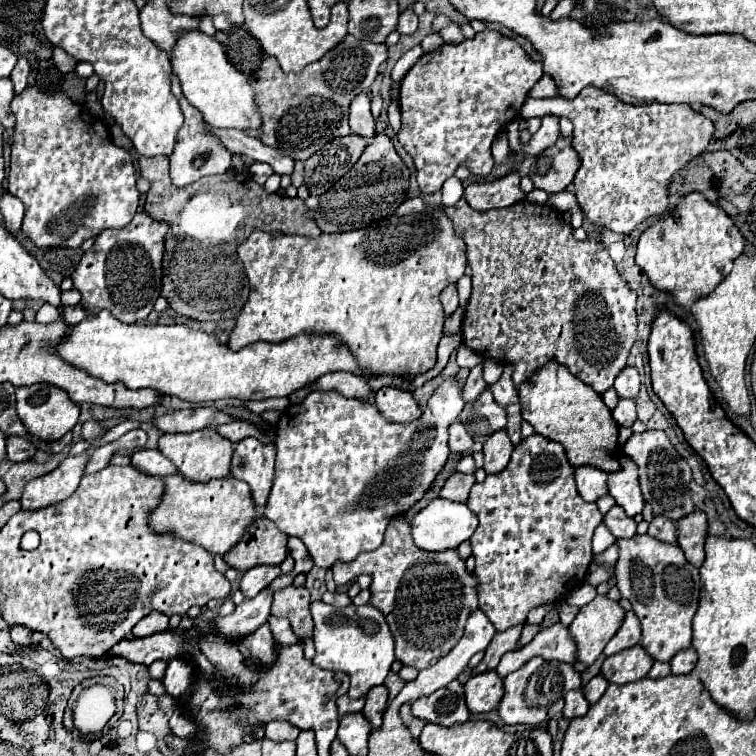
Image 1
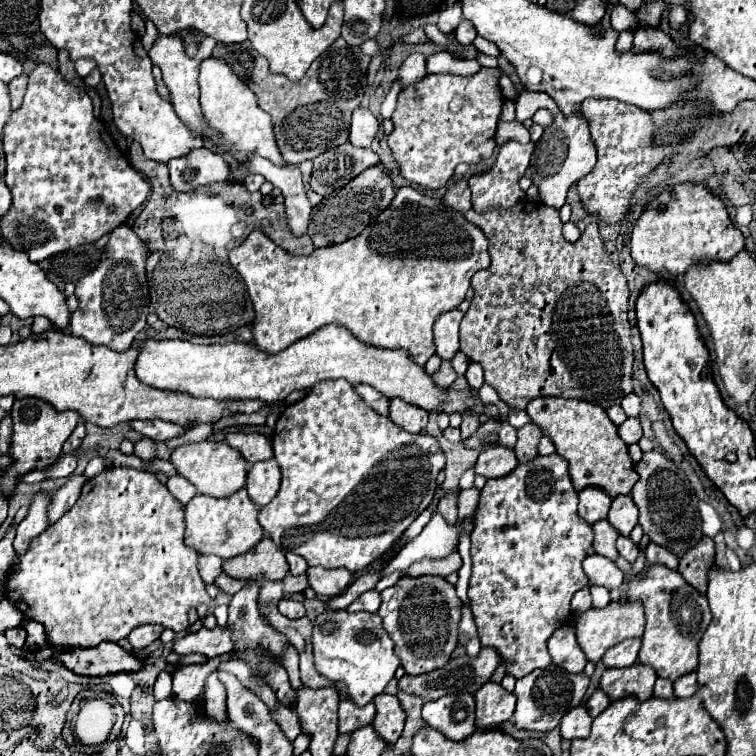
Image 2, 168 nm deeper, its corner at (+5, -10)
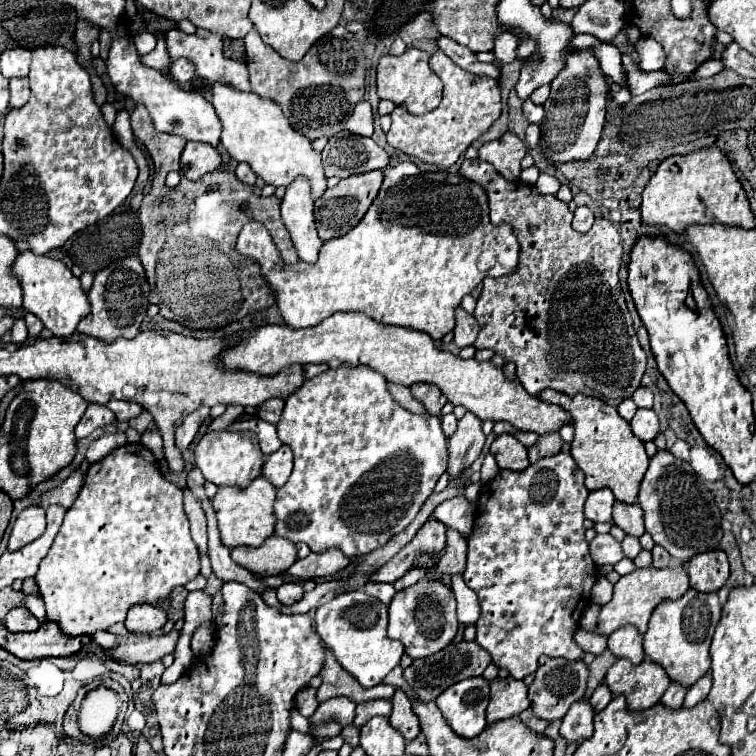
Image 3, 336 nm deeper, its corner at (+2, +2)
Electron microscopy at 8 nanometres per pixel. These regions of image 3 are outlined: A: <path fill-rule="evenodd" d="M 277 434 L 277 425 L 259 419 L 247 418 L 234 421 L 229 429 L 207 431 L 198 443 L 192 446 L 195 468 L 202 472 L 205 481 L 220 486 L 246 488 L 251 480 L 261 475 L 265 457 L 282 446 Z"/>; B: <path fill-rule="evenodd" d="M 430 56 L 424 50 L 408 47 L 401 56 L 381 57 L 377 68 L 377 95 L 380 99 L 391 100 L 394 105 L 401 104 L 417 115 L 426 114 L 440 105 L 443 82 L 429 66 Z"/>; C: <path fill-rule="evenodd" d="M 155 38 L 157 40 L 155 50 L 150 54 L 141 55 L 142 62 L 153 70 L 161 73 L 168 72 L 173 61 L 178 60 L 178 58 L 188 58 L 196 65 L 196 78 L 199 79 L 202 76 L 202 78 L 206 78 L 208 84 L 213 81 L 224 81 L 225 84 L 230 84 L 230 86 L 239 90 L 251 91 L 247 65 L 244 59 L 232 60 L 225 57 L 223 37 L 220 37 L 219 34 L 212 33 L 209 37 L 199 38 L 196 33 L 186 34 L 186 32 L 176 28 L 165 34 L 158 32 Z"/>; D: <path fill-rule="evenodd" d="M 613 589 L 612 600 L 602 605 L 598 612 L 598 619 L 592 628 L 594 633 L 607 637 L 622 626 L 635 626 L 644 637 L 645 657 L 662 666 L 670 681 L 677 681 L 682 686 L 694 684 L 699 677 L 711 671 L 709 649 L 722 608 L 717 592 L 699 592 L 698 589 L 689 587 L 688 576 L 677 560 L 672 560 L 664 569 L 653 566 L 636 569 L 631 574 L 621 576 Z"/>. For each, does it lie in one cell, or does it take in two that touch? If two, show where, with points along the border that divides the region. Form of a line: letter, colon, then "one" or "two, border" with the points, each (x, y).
A: two, border (229, 428), (232, 430), (251, 430), (258, 439), (258, 447), (265, 456)
B: one
C: two, border (165, 34), (167, 53), (173, 60)
D: two, border (689, 587), (675, 598), (664, 598), (653, 609), (643, 634)

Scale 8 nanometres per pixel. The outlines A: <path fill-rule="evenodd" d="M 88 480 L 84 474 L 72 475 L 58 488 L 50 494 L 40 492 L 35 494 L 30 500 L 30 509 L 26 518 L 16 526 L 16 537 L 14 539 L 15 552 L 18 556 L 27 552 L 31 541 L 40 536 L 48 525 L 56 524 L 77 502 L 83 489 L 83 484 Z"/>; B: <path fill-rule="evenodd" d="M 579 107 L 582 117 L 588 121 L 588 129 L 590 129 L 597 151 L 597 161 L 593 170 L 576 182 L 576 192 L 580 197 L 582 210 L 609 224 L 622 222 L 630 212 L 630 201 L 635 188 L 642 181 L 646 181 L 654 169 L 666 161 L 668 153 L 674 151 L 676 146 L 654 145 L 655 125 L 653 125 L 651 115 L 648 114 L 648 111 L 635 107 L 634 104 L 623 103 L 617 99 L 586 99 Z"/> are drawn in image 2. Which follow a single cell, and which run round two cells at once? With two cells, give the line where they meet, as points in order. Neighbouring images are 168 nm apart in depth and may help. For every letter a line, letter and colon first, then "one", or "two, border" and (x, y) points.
A: two, border (51, 494), (47, 504), (48, 524)
B: one

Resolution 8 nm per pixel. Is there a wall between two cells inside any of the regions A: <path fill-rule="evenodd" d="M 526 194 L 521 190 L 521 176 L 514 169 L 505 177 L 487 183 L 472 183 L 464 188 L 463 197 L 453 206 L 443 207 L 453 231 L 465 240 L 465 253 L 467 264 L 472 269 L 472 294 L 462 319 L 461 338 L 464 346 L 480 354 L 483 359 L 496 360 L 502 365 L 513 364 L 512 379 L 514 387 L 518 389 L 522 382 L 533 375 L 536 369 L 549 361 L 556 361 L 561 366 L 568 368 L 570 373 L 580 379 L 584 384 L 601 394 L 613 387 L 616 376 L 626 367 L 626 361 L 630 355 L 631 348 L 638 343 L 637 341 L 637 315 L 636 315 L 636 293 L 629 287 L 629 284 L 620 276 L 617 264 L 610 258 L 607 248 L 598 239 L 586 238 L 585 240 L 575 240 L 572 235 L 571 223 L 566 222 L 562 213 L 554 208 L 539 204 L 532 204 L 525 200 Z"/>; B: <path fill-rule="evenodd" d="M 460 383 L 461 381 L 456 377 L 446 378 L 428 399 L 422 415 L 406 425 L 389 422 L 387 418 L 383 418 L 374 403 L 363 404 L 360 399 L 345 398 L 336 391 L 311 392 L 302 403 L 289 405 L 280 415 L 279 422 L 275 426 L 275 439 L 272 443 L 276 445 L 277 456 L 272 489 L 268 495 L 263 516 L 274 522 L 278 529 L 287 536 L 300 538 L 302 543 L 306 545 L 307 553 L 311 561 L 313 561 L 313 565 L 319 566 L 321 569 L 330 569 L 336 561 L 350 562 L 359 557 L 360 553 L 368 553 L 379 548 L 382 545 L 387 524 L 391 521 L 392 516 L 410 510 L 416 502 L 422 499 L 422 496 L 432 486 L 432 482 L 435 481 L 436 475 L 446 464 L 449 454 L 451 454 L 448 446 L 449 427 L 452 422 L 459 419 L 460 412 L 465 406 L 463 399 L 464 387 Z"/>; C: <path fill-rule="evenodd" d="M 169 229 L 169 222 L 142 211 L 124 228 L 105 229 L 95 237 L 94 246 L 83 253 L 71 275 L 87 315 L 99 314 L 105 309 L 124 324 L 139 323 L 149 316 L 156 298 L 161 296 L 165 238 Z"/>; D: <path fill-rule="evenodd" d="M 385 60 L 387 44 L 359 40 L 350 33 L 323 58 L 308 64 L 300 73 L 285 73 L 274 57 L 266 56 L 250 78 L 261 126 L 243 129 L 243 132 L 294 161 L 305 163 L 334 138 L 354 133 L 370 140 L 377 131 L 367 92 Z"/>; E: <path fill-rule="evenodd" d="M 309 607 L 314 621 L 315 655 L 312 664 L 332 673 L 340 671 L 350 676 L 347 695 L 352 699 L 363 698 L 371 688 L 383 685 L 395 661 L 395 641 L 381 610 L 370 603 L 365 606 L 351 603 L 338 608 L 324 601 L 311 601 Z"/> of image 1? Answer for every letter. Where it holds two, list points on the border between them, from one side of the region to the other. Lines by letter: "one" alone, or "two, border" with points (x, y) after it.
A: two, border (463, 196), (473, 208), (478, 210), (507, 207), (515, 201), (524, 199)
B: one
C: one
D: two, border (366, 92), (360, 92), (348, 106), (347, 123), (351, 132)
E: one

